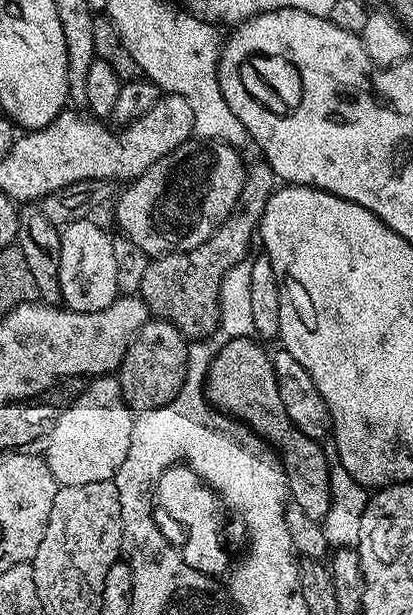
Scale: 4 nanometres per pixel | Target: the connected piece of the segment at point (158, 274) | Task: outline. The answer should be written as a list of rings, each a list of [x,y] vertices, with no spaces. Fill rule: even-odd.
[[[265,161],[257,162],[249,164],[240,205],[216,228],[208,241],[196,245],[191,251],[173,251],[151,258],[144,273],[140,294],[151,316],[176,325],[176,329],[180,329],[191,340],[213,336],[218,330],[220,285],[224,281],[224,273],[251,254],[250,242],[253,239],[255,242],[264,209],[275,190],[273,169]]]

